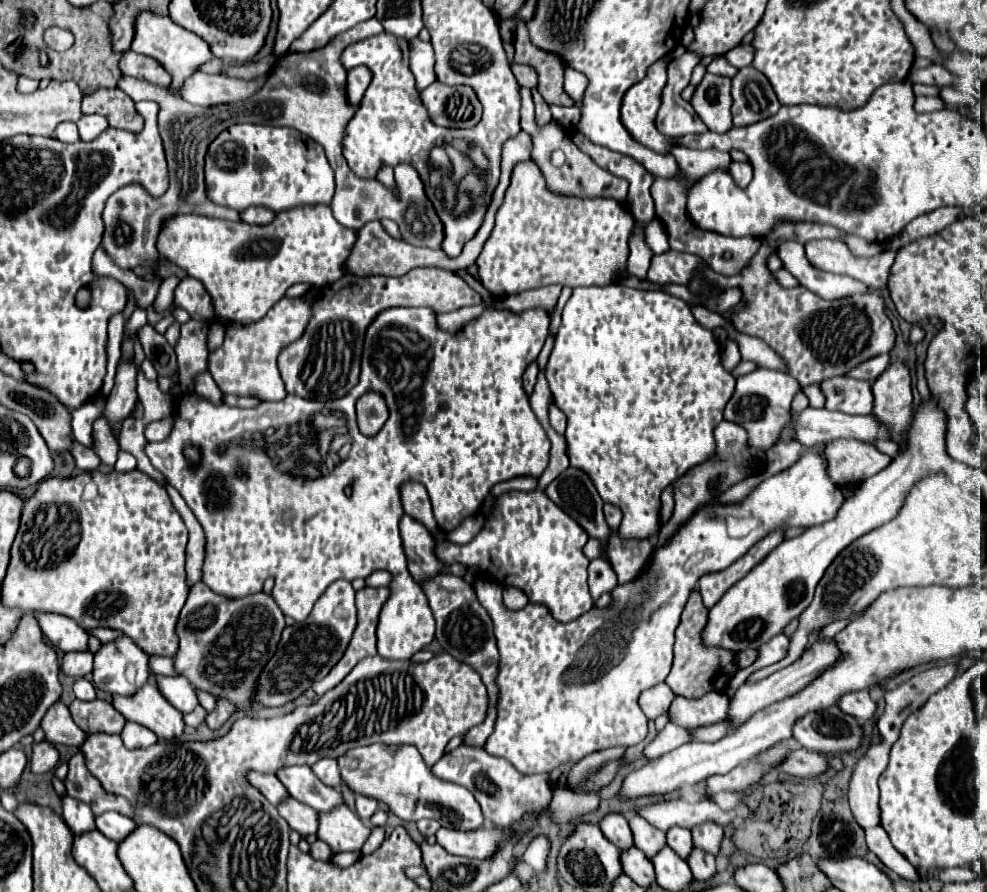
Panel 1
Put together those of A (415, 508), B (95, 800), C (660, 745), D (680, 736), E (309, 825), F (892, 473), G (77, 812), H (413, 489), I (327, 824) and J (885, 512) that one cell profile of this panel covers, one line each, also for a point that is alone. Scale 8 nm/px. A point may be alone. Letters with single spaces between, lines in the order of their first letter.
A H
B
C D
E
F J
G
I

